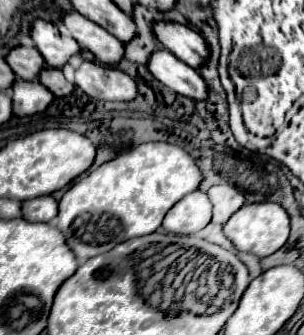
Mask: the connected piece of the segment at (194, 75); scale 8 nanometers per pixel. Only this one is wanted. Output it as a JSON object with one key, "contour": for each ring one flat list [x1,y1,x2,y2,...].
{"contour":[[159,46,155,52,149,54,147,68,161,84,181,96,193,100,203,100,207,96,205,80,199,76,199,72,195,68,189,68,189,64,185,66,165,46]]}

